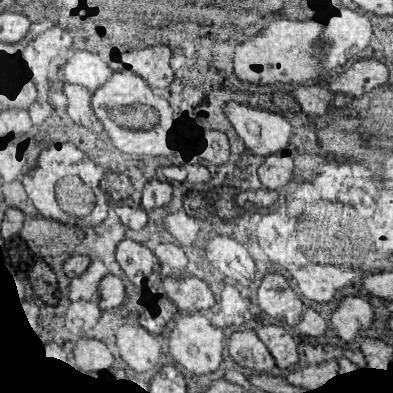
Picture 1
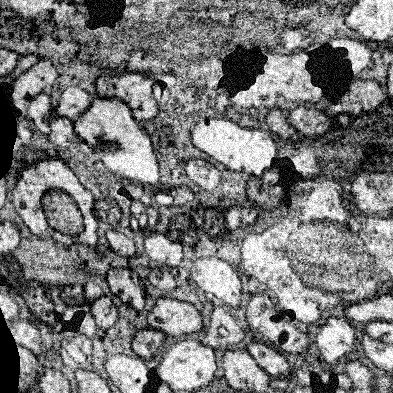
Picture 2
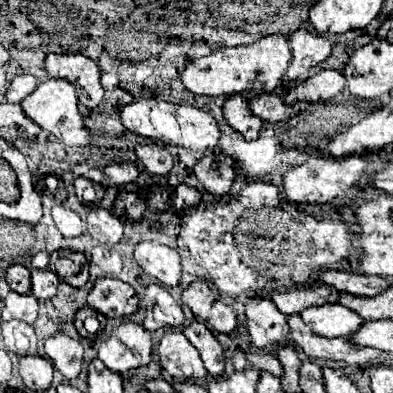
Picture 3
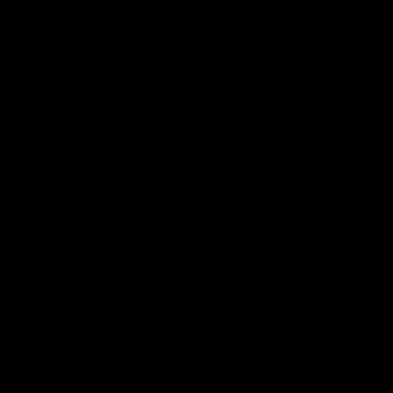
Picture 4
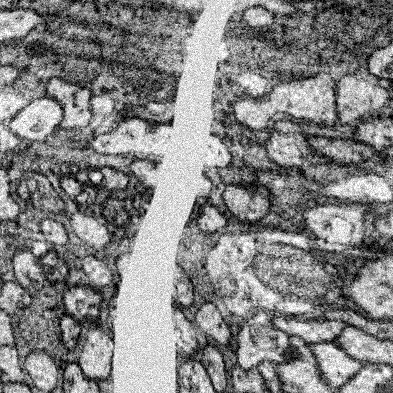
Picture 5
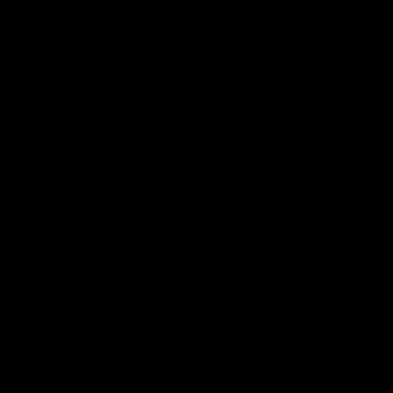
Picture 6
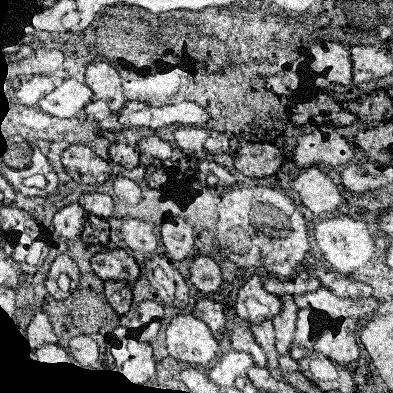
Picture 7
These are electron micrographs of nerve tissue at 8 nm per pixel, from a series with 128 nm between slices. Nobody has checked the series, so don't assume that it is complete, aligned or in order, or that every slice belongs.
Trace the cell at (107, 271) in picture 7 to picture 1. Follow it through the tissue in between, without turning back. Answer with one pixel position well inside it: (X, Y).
(189, 294)

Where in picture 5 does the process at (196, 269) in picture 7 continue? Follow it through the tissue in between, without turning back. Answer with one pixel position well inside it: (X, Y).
(208, 318)

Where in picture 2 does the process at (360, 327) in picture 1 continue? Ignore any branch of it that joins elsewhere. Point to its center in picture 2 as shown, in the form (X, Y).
(337, 337)

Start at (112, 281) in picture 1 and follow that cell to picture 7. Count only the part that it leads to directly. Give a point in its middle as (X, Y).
(68, 222)

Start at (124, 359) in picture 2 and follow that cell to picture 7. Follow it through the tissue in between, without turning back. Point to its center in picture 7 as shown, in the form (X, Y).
(85, 350)

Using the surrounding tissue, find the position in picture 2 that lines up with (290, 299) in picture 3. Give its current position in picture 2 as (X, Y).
(345, 308)

